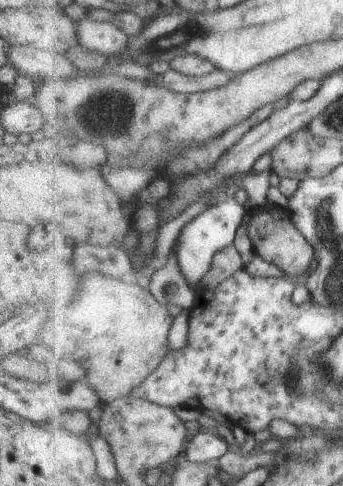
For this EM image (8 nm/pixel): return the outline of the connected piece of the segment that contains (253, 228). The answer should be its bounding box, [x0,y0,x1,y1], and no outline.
[247,205,317,279]

